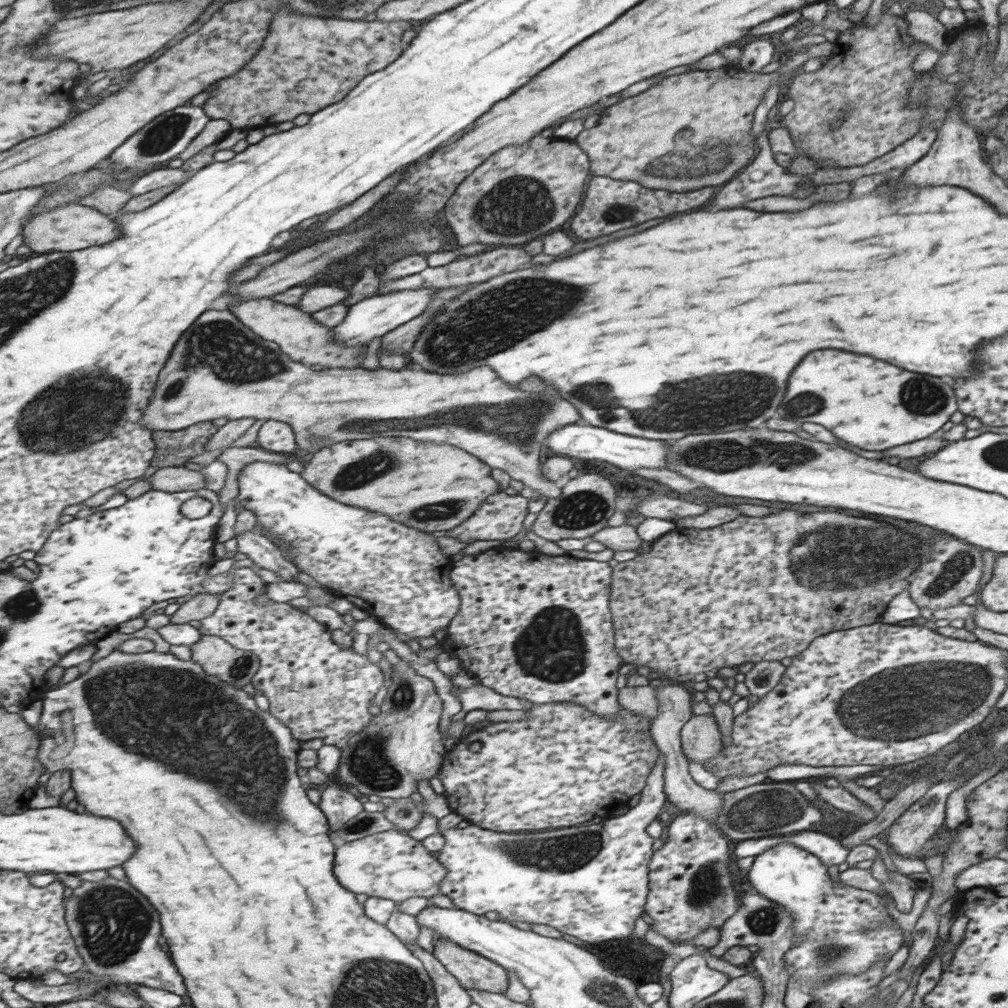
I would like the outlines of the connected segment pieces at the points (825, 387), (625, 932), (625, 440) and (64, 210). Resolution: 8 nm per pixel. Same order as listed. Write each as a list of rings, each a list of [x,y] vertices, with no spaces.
[[[818,350],[818,354],[810,354],[810,358],[806,358],[806,362],[798,366],[798,374],[790,378],[790,394],[786,394],[786,402],[778,406],[778,414],[780,418],[794,421],[796,424],[822,424],[836,438],[854,444],[862,450],[886,450],[934,436],[934,432],[950,420],[950,416],[958,410],[954,396],[956,388],[948,384],[952,381],[950,377],[934,378],[926,374],[908,372],[862,354],[850,354],[844,350]]]
[[[660,752],[658,762],[653,766],[653,770],[648,774],[648,782],[643,792],[638,795],[637,799],[629,806],[629,810],[620,816],[606,817],[606,820],[598,824],[583,824],[582,826],[574,826],[574,828],[564,828],[564,830],[550,830],[550,832],[530,832],[530,834],[502,834],[502,831],[486,830],[485,827],[471,824],[465,828],[449,828],[441,833],[446,839],[445,845],[436,852],[436,858],[449,870],[449,874],[444,876],[440,883],[441,894],[450,898],[456,908],[469,911],[472,914],[484,916],[487,912],[495,912],[498,914],[498,920],[508,919],[514,922],[538,922],[558,928],[560,932],[566,932],[570,936],[576,936],[578,940],[590,942],[590,944],[600,944],[600,942],[608,942],[608,940],[628,939],[634,930],[634,922],[636,918],[644,912],[644,904],[646,904],[646,896],[648,895],[648,864],[654,852],[654,844],[652,838],[646,834],[646,826],[644,822],[652,822],[656,820],[656,816],[660,814],[662,806],[666,804],[665,787],[665,766],[666,754]]]
[[[574,424],[562,426],[560,430],[554,430],[545,442],[551,451],[556,455],[568,458],[580,458],[580,460],[600,460],[608,462],[618,468],[660,468],[660,470],[671,470],[668,465],[667,442],[662,440],[648,440],[646,438],[636,438],[606,430],[606,427],[598,427],[596,424],[584,426],[584,424]]]
[[[80,202],[38,213],[26,221],[23,235],[25,244],[33,248],[34,254],[45,255],[54,252],[74,252],[96,245],[105,245],[123,237],[123,230],[121,230],[121,223],[116,222],[111,215]]]

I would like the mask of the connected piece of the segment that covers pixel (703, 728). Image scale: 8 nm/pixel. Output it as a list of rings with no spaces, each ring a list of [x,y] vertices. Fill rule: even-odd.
[[[693,714],[681,730],[682,752],[688,760],[704,765],[720,753],[720,736],[716,716]]]

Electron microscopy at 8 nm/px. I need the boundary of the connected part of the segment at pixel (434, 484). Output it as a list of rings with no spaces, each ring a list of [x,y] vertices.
[[[376,436],[370,439],[352,439],[350,442],[334,443],[315,453],[302,472],[318,490],[346,502],[348,506],[358,506],[364,510],[374,510],[388,514],[398,522],[406,522],[406,527],[433,533],[456,529],[462,521],[468,520],[488,498],[500,493],[500,487],[490,474],[492,468],[482,460],[464,451],[461,447],[450,446],[447,442],[422,442],[407,437]]]

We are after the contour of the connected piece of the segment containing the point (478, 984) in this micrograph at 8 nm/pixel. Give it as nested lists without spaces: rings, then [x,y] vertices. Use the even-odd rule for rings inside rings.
[[[435,940],[433,955],[440,960],[446,970],[453,974],[466,989],[485,990],[488,992],[504,993],[508,988],[508,972],[497,962],[484,958],[470,950],[464,950],[450,940]]]

